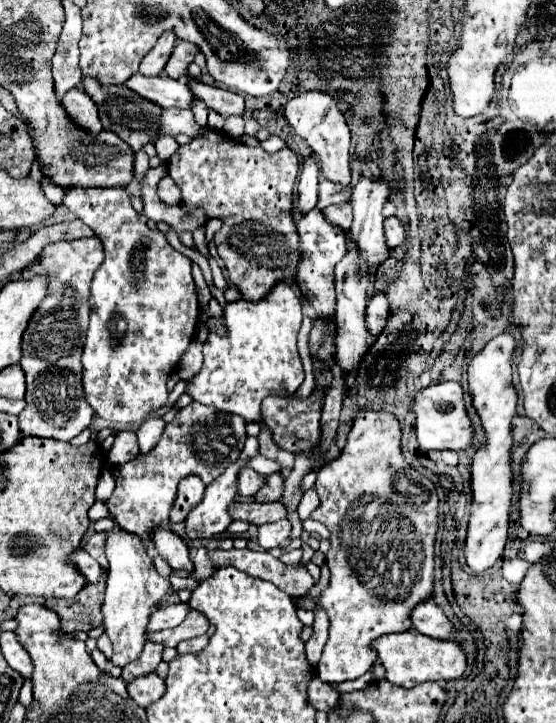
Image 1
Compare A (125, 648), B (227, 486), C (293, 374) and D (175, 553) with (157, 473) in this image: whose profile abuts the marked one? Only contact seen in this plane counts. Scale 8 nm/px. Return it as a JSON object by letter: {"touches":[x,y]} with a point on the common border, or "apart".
{"A":{"touches":[128,531]},"B":{"touches":[223,471]},"C":{"touches":[220,410]},"D":{"touches":[154,529]}}

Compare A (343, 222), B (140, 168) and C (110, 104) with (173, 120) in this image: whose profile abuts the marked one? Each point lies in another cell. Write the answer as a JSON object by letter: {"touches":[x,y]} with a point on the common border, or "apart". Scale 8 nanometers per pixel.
{"A":"apart","B":"apart","C":{"touches":[157,121]}}

